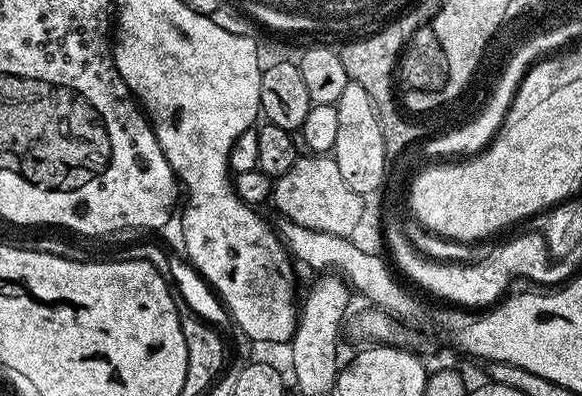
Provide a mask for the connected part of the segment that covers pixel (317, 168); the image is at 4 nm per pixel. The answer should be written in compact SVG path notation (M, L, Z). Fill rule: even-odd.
M328 154L299 155L288 174L275 179L271 201L285 221L345 237L354 232L365 206L364 196L348 186L341 177L340 166Z

